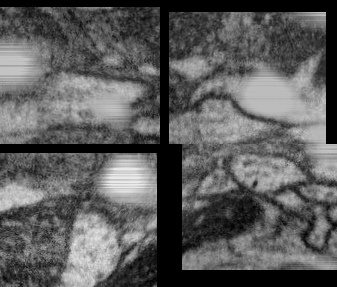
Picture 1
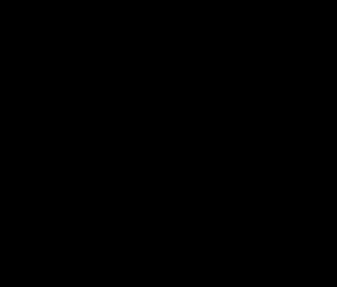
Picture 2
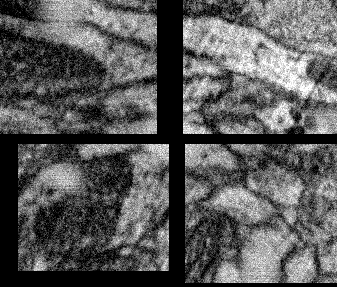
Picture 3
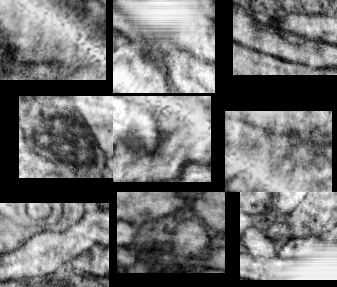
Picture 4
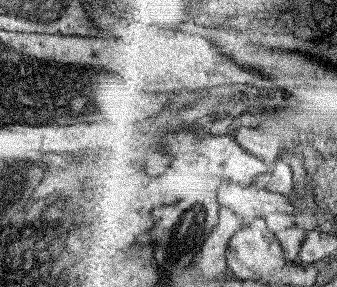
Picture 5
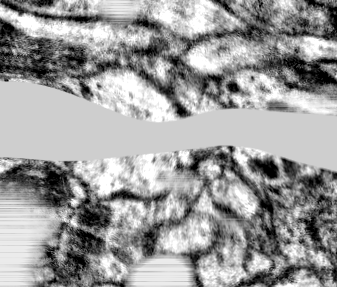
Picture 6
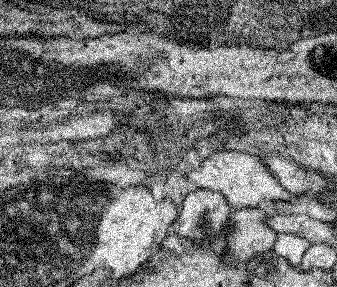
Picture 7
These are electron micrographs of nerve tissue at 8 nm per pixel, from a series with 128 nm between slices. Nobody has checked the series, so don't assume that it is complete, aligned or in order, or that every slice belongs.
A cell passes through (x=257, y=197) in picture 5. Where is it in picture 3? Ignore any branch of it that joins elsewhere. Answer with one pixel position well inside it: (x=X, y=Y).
(x=238, y=204)

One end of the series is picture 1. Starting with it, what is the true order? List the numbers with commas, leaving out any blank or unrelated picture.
1, 7, 5, 3, 6, 4

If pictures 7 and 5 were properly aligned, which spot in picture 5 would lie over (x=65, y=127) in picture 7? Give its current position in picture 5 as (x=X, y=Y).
(x=78, y=139)

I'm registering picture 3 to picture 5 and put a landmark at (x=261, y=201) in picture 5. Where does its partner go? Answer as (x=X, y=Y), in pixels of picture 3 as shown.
(x=286, y=214)

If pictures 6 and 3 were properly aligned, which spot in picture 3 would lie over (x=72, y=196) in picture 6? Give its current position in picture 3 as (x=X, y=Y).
(x=93, y=150)

